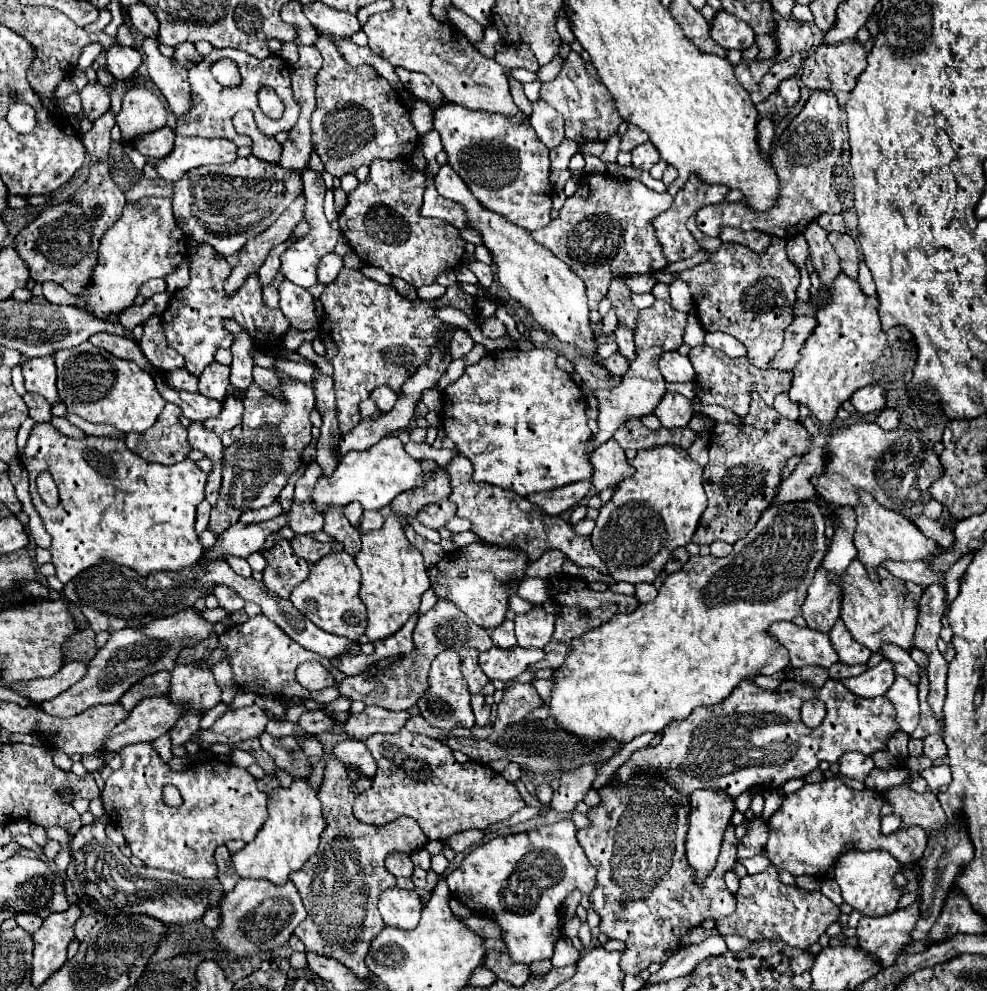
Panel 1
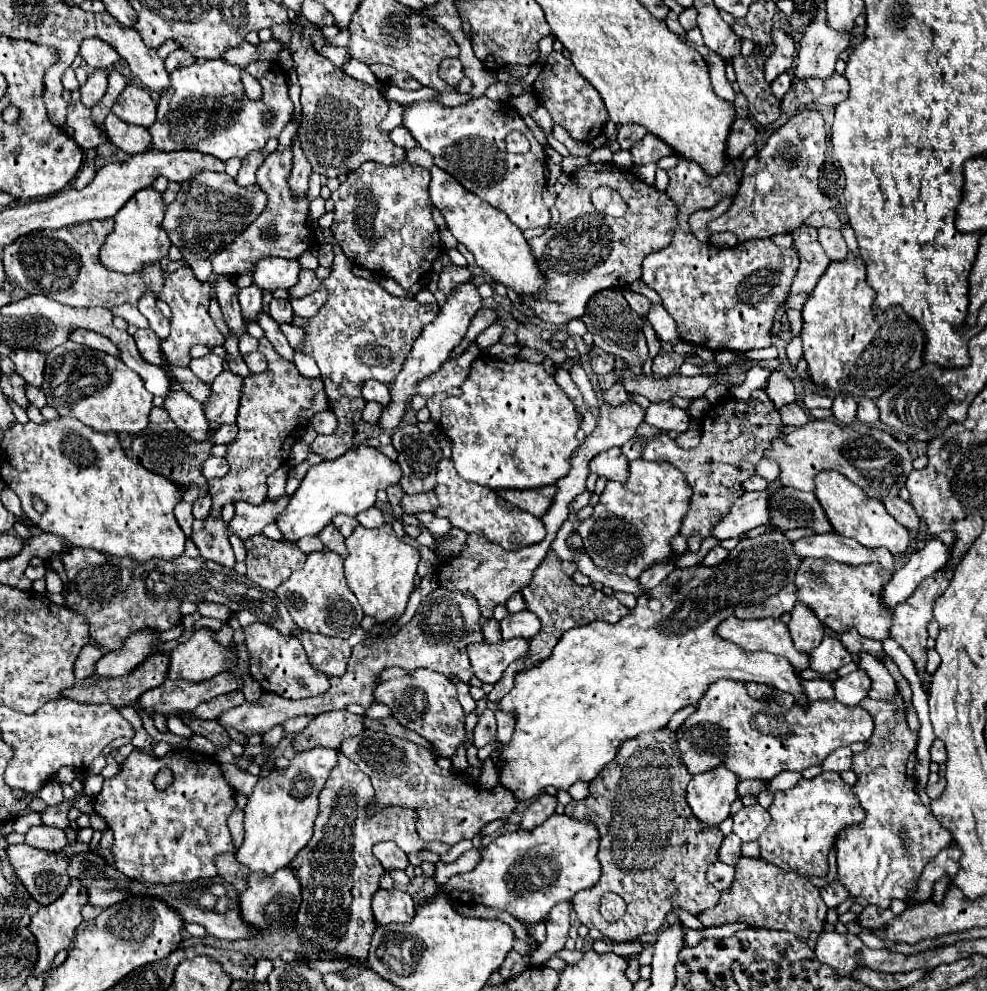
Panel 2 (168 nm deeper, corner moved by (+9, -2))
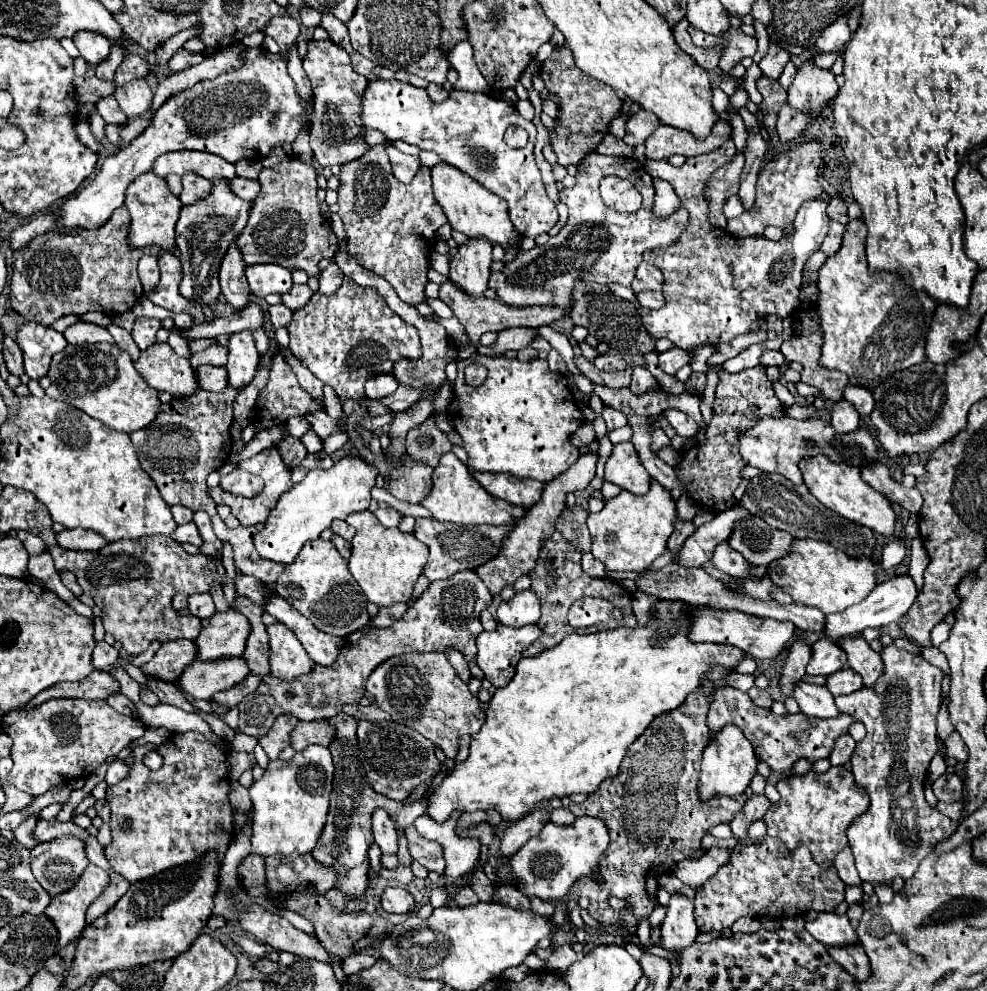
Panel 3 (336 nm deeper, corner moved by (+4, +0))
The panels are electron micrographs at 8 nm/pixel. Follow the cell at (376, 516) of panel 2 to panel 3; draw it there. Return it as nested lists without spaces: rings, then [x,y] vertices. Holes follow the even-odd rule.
[[[388,506],[378,508],[374,514],[376,514],[376,518],[378,518],[384,526],[398,526],[400,520],[402,520],[402,516],[400,516],[394,508],[388,508]]]

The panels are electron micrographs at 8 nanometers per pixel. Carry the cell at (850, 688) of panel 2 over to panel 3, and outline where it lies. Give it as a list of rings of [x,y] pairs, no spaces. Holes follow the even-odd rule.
[[[838,670],[834,674],[830,674],[826,678],[826,688],[834,694],[834,696],[842,696],[842,694],[852,694],[858,688],[862,688],[862,678],[854,672],[854,670]]]

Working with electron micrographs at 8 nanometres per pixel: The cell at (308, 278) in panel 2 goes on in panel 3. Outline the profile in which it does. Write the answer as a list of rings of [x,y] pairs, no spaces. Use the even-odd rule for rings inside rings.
[[[294,284],[290,288],[290,292],[282,294],[282,304],[288,306],[290,310],[296,310],[296,308],[304,308],[306,302],[310,300],[312,296],[312,290],[306,286],[306,284]]]

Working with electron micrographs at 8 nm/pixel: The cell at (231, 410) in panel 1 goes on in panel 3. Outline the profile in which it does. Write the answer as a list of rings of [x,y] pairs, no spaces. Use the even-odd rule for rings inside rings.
[[[236,332],[230,336],[230,358],[228,358],[228,378],[232,388],[242,388],[248,386],[256,374],[260,354],[254,346],[252,332]]]

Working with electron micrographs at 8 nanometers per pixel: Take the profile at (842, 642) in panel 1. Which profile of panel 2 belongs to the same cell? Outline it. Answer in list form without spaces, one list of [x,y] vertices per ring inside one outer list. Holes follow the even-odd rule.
[[[825,636],[823,642],[811,654],[811,668],[815,672],[829,674],[829,672],[837,672],[851,660],[853,656],[849,654],[849,650],[845,650],[845,646],[841,646],[841,642],[837,642],[837,638]]]

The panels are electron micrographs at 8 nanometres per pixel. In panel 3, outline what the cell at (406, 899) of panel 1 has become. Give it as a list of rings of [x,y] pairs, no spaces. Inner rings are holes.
[[[386,888],[380,904],[384,912],[390,912],[390,914],[412,914],[416,908],[412,894],[402,888]]]

